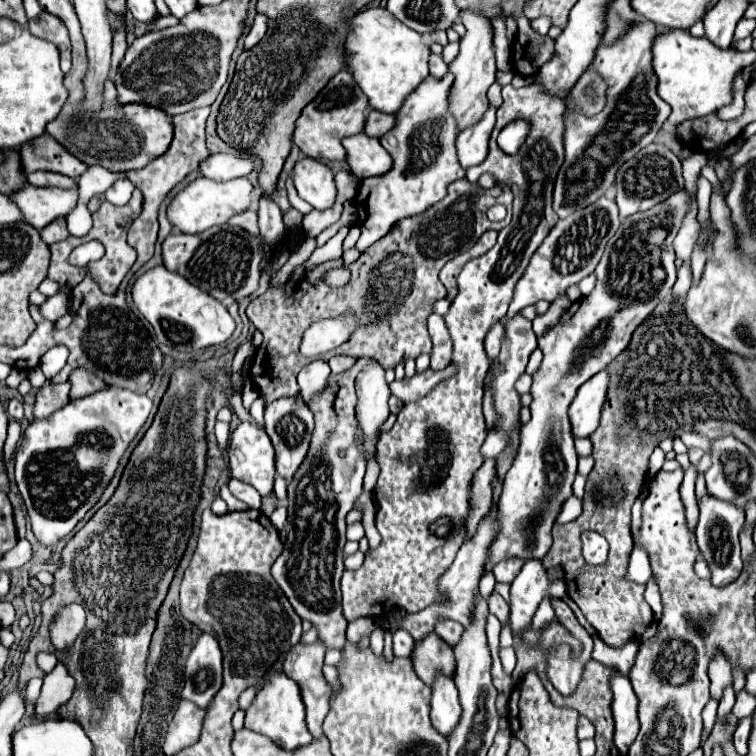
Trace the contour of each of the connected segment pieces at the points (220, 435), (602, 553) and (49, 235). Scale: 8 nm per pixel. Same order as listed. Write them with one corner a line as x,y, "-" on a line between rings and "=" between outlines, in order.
216,422
216,438
220,444
220,452
224,454
226,446
228,446
228,438
230,438
230,426
224,422
=
594,531
584,532
581,536
582,555
588,564
600,565
608,558
608,545
604,537
=
56,218
56,222
50,222
42,232
42,240
46,244
52,244
52,242
60,242
64,238
68,238
68,230
66,230
66,222
62,218

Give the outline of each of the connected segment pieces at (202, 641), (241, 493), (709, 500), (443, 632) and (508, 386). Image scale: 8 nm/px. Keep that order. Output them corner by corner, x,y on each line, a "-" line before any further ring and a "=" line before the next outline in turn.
202,634
184,666
182,698
200,708
214,698
222,686
222,652
214,636
=
232,478
232,480
230,480
230,490
232,490
232,494
234,494
238,500
244,500
250,508
260,508
260,494
258,494
252,486
248,486
248,484
=
706,496
700,504
700,522
696,528
696,540
700,546
700,552
704,560
708,562
708,568
712,572
712,584
714,586
728,586
734,582
742,572
742,560
740,560
740,540
738,534
742,530
742,512
714,496
=
440,618
440,622
436,622
436,634
450,646
454,646
460,640
462,632
464,628
460,626
460,622
452,622
448,618
=
514,314
510,320
506,320
504,326
506,326
506,334
504,334
502,350
500,350
500,356
498,356
498,366
492,368
490,390
492,390
492,398
494,398
494,410
496,410
496,416
498,416
492,430
504,432
508,436
508,444
506,444
506,450
508,450
512,446
514,430
520,426
520,408
522,408
520,394
516,392
514,384
526,372
528,358
538,348
538,342
536,342
536,334
532,330
532,322
526,320
522,314

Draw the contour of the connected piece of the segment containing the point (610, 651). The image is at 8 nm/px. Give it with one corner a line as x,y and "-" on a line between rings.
594,636
592,658
606,666
615,667
622,674
628,676
628,672
630,672
630,668
634,664
634,656
638,652
638,644
640,644
638,640
630,640
621,648
612,648
608,644
604,644
598,636

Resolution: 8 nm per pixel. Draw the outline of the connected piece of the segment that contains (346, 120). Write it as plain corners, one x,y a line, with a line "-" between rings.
344,68
302,110
300,118
296,120
294,144
306,156
310,156
314,160
322,160
322,162
328,162
328,160
344,160
346,158
346,150
342,148
340,140
346,138
346,136
354,136
354,134
362,132
368,112
370,112
368,98
364,98
364,92
358,88
358,84
354,82
352,74

